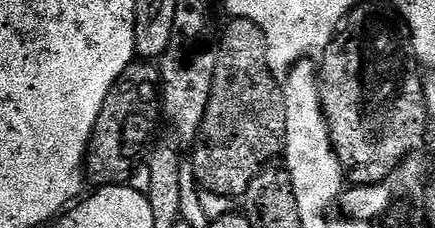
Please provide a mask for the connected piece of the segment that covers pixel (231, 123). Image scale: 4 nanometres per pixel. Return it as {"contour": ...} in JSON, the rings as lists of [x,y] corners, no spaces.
{"contour":[[[234,18],[229,22],[231,24],[220,32],[220,51],[208,102],[208,114],[204,114],[202,129],[192,145],[192,151],[194,176],[202,190],[242,198],[245,197],[248,186],[252,186],[252,178],[256,178],[256,174],[260,174],[267,166],[273,165],[277,156],[279,159],[283,155],[286,147],[286,103],[283,85],[268,66],[264,30],[260,30],[260,26],[256,26],[256,22],[251,20]]]}

